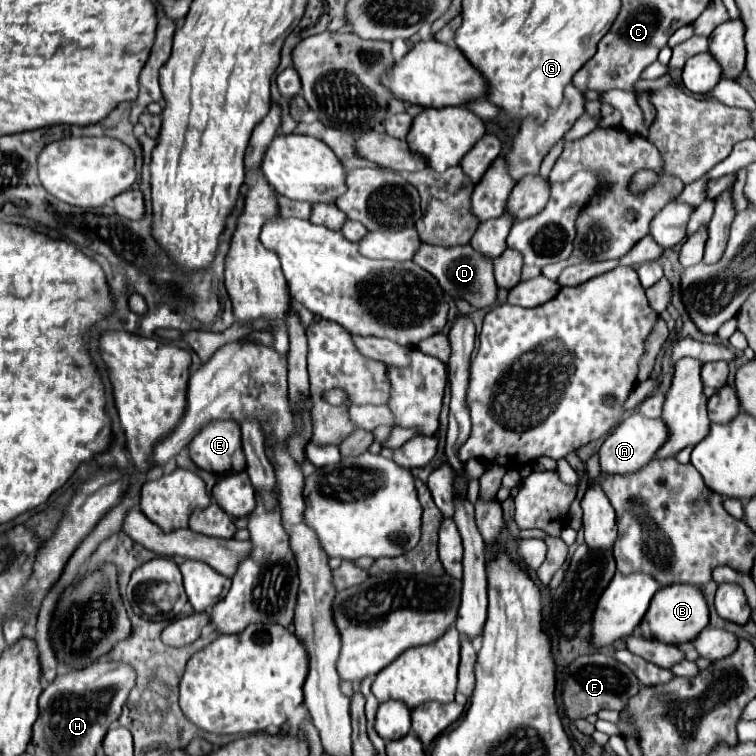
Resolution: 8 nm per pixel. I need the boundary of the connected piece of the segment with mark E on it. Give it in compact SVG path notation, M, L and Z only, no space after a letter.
M216 420L204 426L188 444L190 460L212 474L244 470L240 426L234 420Z

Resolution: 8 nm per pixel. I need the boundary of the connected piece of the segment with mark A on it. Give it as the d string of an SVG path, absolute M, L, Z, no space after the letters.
M638 412L628 414L612 432L610 436L604 440L604 444L598 450L598 460L600 460L600 476L604 478L608 476L616 476L616 474L634 474L640 468L644 468L650 460L652 454L660 448L660 442L664 442L666 434L664 434L664 422L660 422L660 418L650 420L640 416Z

